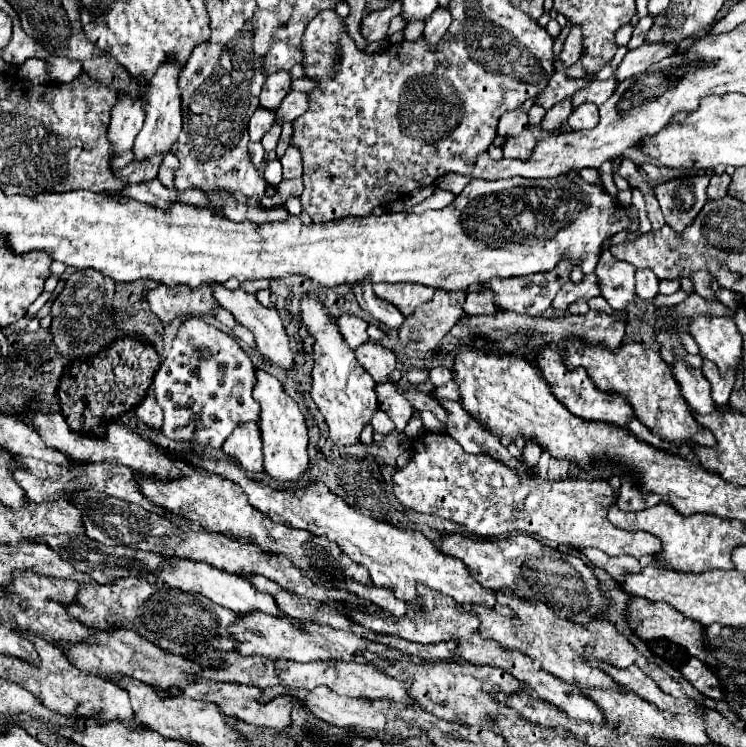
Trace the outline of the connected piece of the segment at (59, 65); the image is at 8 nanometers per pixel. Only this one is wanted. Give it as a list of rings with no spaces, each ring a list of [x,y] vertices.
[[[48,57],[46,67],[52,81],[64,81],[64,83],[74,81],[82,73],[82,67],[78,61],[70,61],[64,57]]]

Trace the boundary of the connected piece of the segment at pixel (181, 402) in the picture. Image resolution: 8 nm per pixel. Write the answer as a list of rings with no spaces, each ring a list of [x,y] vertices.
[[[188,317],[152,381],[154,397],[164,411],[164,437],[186,441],[200,449],[220,449],[236,427],[250,421],[258,423],[260,407],[252,397],[254,385],[256,365],[242,351],[236,337],[200,317]]]

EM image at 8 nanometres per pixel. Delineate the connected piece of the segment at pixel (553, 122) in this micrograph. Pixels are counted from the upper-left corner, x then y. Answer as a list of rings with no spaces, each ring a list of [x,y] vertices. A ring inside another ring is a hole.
[[[564,99],[564,103],[558,103],[550,111],[546,111],[546,115],[544,115],[542,123],[540,123],[540,129],[546,131],[546,133],[558,131],[562,125],[566,125],[566,119],[570,117],[570,113],[572,113],[570,99]]]

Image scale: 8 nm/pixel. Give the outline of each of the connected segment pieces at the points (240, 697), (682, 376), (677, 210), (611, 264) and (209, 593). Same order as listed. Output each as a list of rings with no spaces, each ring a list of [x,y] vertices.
[[[200,679],[196,683],[190,683],[186,689],[182,689],[182,695],[192,697],[192,699],[200,699],[200,701],[212,701],[228,717],[238,717],[238,719],[242,719],[246,723],[260,725],[260,727],[270,727],[270,729],[286,729],[286,727],[290,727],[292,725],[292,709],[294,707],[298,707],[298,709],[304,707],[302,701],[290,699],[290,697],[284,697],[284,695],[264,703],[260,687],[238,685],[238,683],[216,683],[216,681],[204,681],[204,679]]]
[[[678,359],[674,367],[674,377],[678,379],[684,399],[688,401],[692,411],[700,415],[722,415],[720,407],[712,399],[712,387],[700,369],[692,369],[686,365],[684,359]]]
[[[694,175],[694,177],[676,177],[652,187],[654,197],[658,199],[664,219],[670,227],[682,231],[686,223],[692,223],[692,219],[708,201],[706,197],[708,181],[710,181],[708,175]]]
[[[610,251],[602,253],[596,275],[602,297],[608,301],[610,307],[620,311],[628,311],[630,307],[634,307],[634,299],[638,299],[634,273],[636,267],[632,263],[616,259]]]
[[[172,557],[172,567],[164,567],[158,573],[158,579],[162,579],[170,587],[178,587],[182,591],[202,593],[204,597],[212,599],[216,605],[222,605],[226,609],[232,609],[238,615],[246,615],[246,613],[252,613],[252,611],[262,611],[262,613],[272,615],[272,617],[286,617],[276,607],[276,601],[274,601],[272,595],[258,591],[248,579],[242,579],[238,575],[230,575],[226,571],[218,571],[218,569],[210,567],[208,563],[198,563],[198,561],[190,561],[190,559]]]

